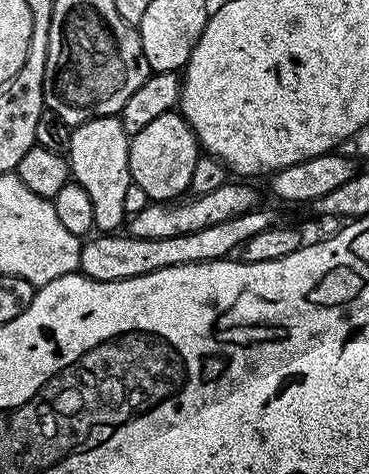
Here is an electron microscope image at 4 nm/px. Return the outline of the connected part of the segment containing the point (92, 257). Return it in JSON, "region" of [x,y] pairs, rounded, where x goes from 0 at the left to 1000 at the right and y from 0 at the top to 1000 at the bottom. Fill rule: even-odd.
{"region":[[[705,439],[664,447],[664,456],[631,456],[631,464],[575,473],[569,481],[545,481],[545,489],[447,498],[447,506],[382,506],[333,489],[279,489],[266,498],[238,500],[222,513],[214,570],[236,586],[266,595],[314,595],[393,582],[447,565],[509,561],[526,553],[591,553],[634,538],[664,515],[664,506],[675,506],[675,498],[696,498],[696,489],[748,475],[748,468],[740,445]]]}

